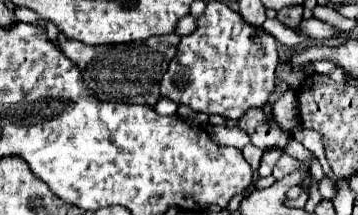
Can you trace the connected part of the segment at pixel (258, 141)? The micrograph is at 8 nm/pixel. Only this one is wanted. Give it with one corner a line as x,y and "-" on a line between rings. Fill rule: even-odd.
261,107
249,109
249,113
245,113
245,117
239,119
239,127
247,131
251,143
259,149
283,151
291,139
291,131
283,129
273,117
267,117

